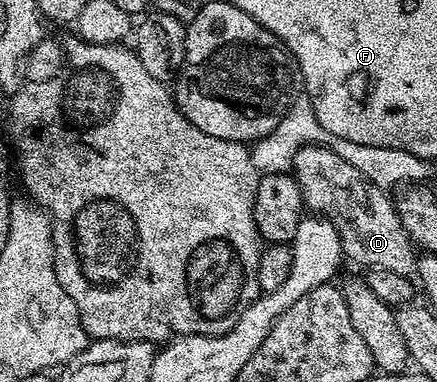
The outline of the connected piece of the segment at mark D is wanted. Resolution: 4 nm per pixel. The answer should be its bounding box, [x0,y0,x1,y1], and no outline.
[292,144,417,280]

